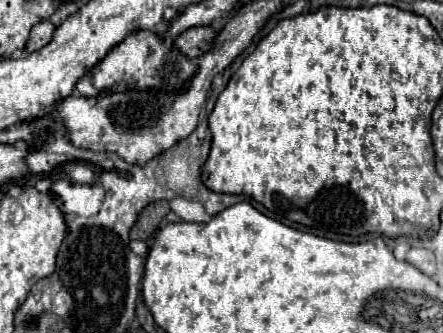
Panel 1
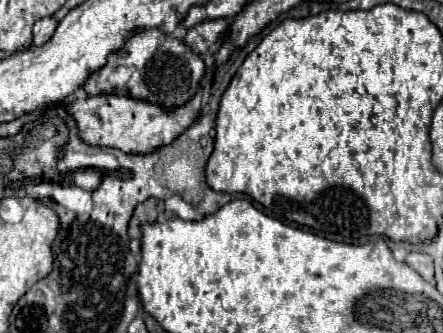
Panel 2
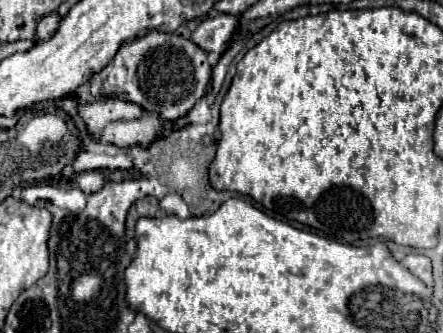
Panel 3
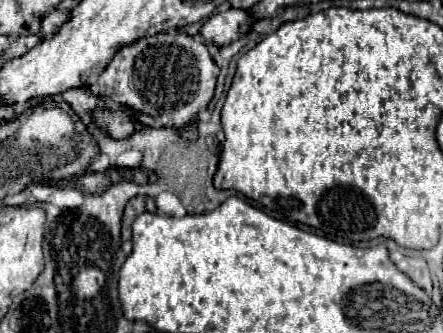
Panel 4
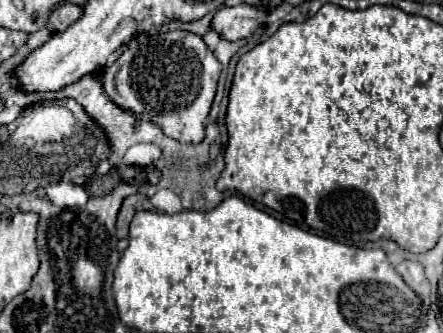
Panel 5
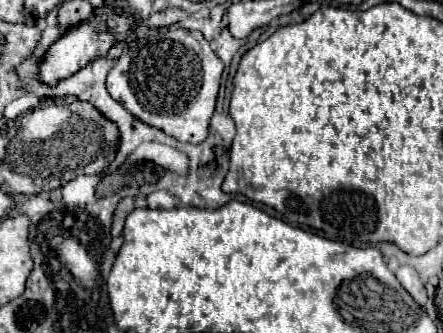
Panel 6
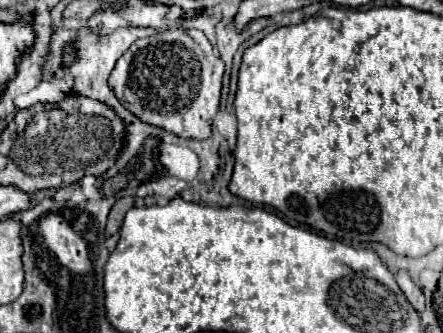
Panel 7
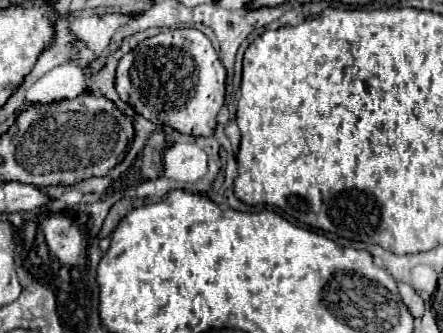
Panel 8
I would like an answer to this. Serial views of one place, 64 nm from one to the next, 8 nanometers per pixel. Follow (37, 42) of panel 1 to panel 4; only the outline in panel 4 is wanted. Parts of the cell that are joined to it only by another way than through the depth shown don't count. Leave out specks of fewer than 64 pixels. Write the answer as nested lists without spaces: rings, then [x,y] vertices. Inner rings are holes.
[[[52,10],[44,20],[42,20],[42,36],[48,38],[48,36],[54,36],[64,22],[68,22],[70,18],[70,12],[68,10]]]

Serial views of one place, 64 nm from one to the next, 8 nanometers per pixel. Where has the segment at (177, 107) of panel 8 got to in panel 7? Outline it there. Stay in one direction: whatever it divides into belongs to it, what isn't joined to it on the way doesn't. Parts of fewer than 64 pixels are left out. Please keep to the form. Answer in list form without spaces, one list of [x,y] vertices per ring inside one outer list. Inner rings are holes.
[[[174,28],[138,40],[130,50],[126,50],[116,62],[116,68],[110,76],[110,88],[114,90],[118,100],[140,120],[170,130],[180,138],[202,140],[212,134],[212,118],[216,116],[220,106],[222,76],[224,76],[224,62],[214,54],[214,48],[208,42],[208,38],[200,30],[190,30],[188,34],[184,28]]]

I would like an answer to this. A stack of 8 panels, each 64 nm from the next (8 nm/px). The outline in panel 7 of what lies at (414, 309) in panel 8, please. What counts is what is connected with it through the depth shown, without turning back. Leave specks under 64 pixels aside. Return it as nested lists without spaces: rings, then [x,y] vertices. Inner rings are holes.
[[[404,270],[398,272],[396,280],[398,280],[400,290],[402,290],[404,296],[408,298],[408,302],[416,308],[416,312],[422,312],[422,310],[424,310],[424,294],[422,294],[422,290],[412,282],[412,278],[408,276],[408,272],[404,272]]]

